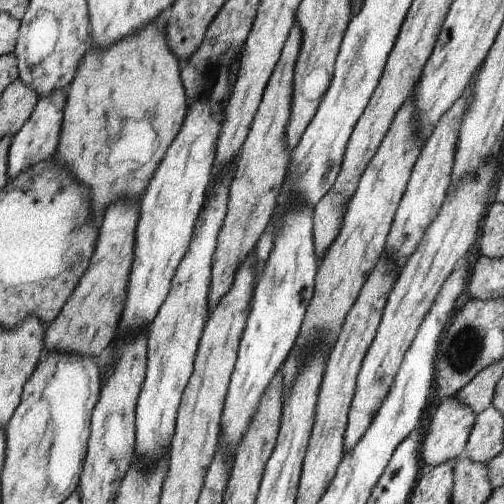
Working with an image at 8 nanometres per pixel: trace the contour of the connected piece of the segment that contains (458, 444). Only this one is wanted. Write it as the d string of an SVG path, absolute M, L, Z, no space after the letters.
M456 396L443 399L438 410L432 416L432 422L425 430L420 459L423 470L439 466L447 461L453 462L466 448L470 432L476 422L476 412L472 412L464 402L460 402Z

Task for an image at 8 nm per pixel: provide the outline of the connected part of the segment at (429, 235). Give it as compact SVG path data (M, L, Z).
M497 145L495 151L486 158L486 162L476 172L464 176L460 182L449 187L452 190L448 190L446 200L436 214L436 218L424 230L420 244L406 260L404 268L398 275L398 280L389 294L376 338L368 348L358 374L356 392L348 412L348 424L344 434L344 453L352 450L368 430L372 418L376 416L378 408L382 406L394 382L404 354L410 348L420 324L432 308L432 302L436 300L442 284L475 243L480 220L487 216L487 200L494 186L494 180L497 179L499 161L502 161L499 160L501 155L499 147Z

